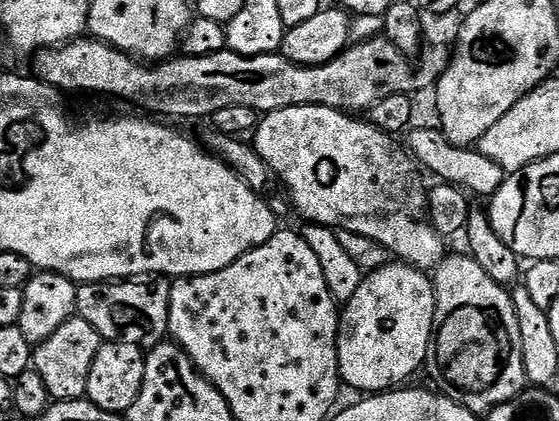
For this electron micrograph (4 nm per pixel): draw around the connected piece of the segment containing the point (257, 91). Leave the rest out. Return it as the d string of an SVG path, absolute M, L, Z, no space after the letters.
M382 36L373 37L369 41L360 41L352 44L350 47L344 49L342 53L339 53L335 58L333 58L332 61L325 63L324 65L294 65L289 59L285 59L279 53L266 53L265 55L253 55L252 57L246 57L240 53L232 53L230 51L214 53L213 55L205 55L204 57L185 57L182 55L176 55L166 61L158 63L144 63L142 60L132 57L131 54L123 52L122 49L117 49L114 45L108 45L106 41L98 39L92 39L92 41L87 40L88 39L76 39L54 49L38 50L33 57L33 60L35 60L35 69L33 69L34 76L38 77L40 81L45 82L47 85L51 85L54 89L58 89L60 91L66 91L66 89L80 89L83 93L104 93L107 97L120 97L123 101L132 101L133 104L140 105L140 107L143 108L140 110L146 111L151 115L158 115L163 119L171 119L167 117L203 117L203 119L207 119L210 118L211 114L216 113L216 111L221 107L229 107L230 105L253 107L255 112L260 115L266 115L273 111L277 111L278 109L293 107L294 105L324 105L330 109L341 109L344 111L359 111L355 109L364 109L364 111L369 111L374 107L374 105L378 104L379 101L385 99L392 93L410 95L414 93L416 89L434 86L435 82L439 80L441 74L447 70L447 63L449 60L448 46L430 46L422 50L421 56L418 58L418 60L420 59L419 66L414 69L414 67L407 62L410 61L408 54L400 52L399 49L393 47L393 43L391 41L384 39Z

